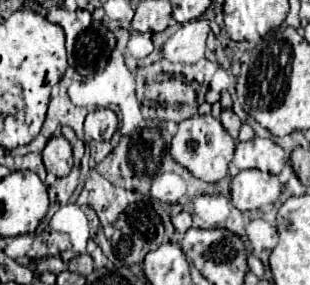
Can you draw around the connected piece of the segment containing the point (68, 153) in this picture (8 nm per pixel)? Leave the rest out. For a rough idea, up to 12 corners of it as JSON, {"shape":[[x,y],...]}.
{"shape":[[52,136],[42,152],[54,176],[72,170],[72,146],[64,136]]}

